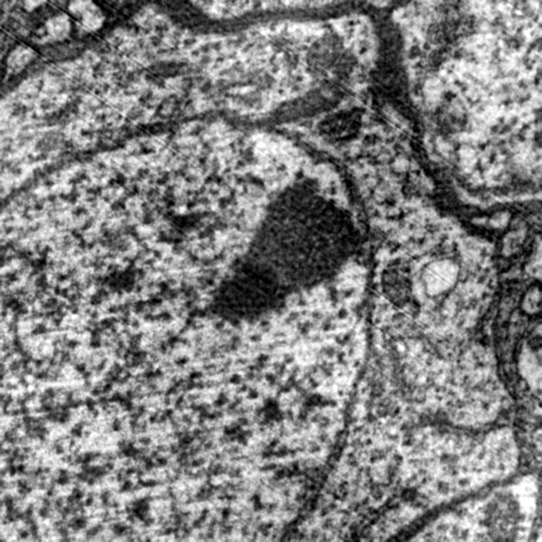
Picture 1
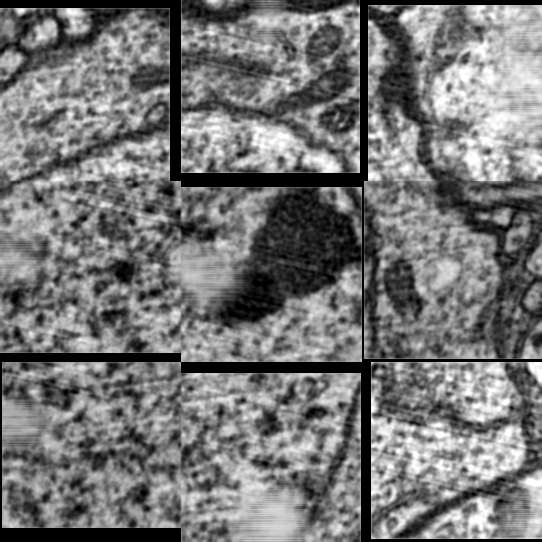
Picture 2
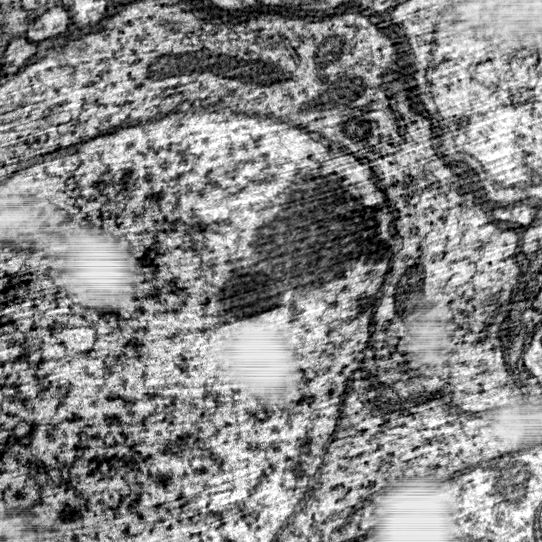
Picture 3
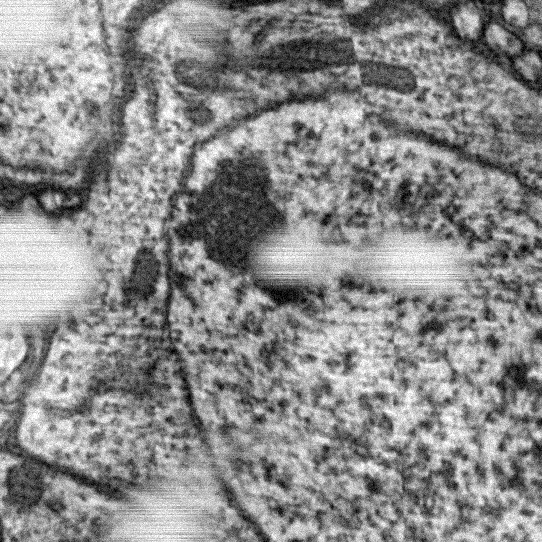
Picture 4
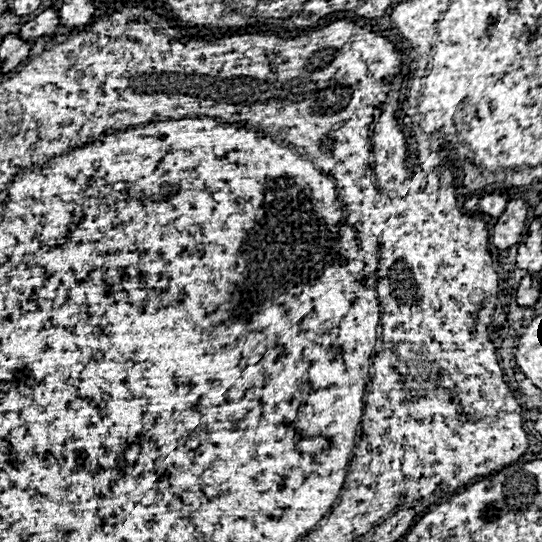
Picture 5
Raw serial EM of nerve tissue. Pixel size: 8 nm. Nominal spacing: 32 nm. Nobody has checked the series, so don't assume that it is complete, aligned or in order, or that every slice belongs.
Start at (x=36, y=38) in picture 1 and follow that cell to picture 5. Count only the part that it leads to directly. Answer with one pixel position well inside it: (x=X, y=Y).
(x=45, y=24)

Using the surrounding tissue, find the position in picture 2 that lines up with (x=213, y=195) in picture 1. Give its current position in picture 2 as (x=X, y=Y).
(x=213, y=201)

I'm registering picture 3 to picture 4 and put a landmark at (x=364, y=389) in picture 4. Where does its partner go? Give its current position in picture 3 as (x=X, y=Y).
(x=170, y=390)

